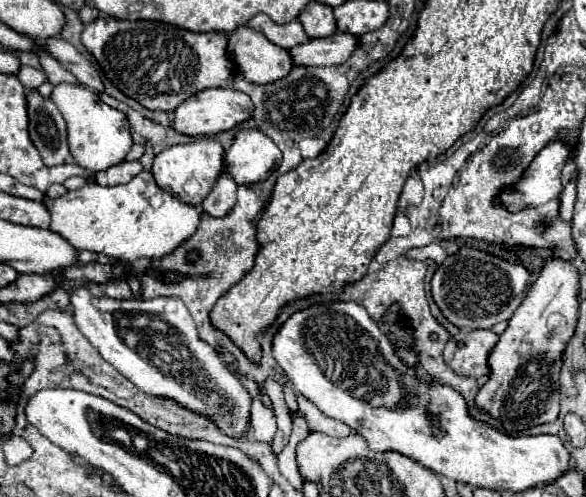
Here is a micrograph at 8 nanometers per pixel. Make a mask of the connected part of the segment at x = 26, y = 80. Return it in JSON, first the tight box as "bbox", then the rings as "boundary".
{"bbox":[17,65,47,89],"boundary":[[[21,65],[17,71],[17,79],[23,83],[25,89],[37,89],[43,81],[47,81],[45,73],[41,69],[33,69],[29,65]]]}

